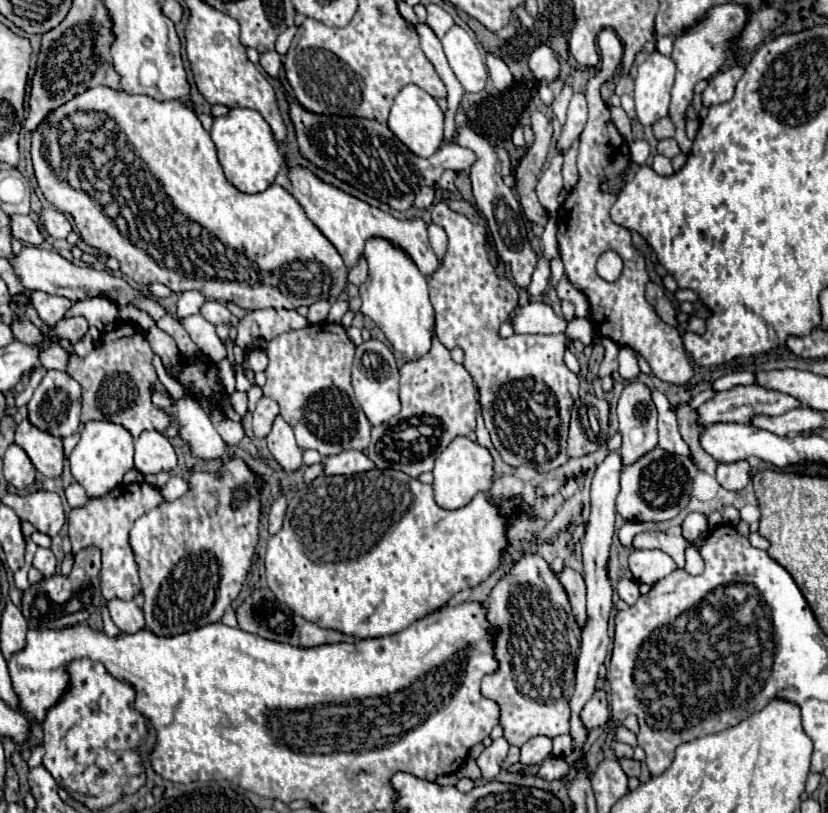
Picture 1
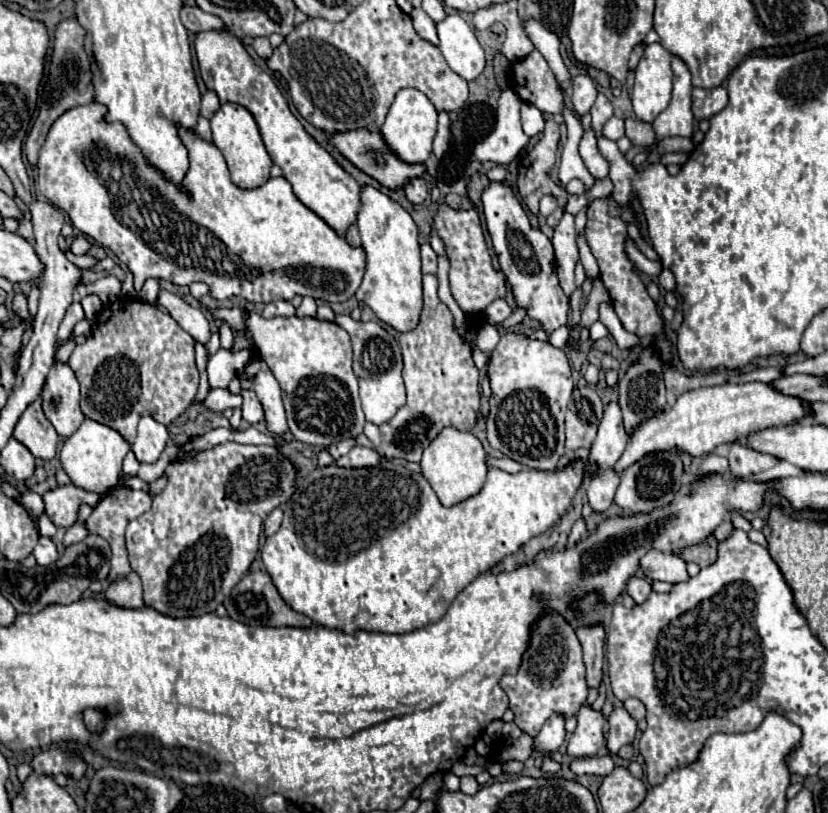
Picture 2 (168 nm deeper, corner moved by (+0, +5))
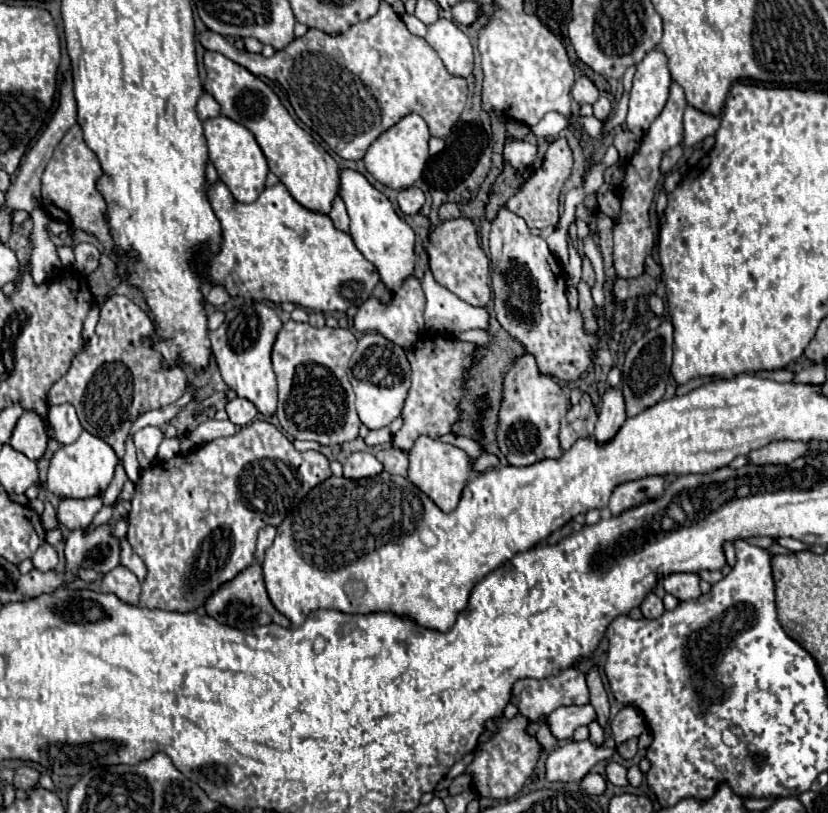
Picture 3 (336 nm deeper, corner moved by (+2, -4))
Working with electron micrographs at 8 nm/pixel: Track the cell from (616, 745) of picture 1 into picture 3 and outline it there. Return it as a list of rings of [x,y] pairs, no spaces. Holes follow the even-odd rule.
[[[623,707],[615,719],[611,721],[611,731],[613,731],[613,739],[617,745],[633,739],[633,737],[639,737],[643,731],[647,729],[645,725],[645,719],[641,715],[635,713],[633,707]]]

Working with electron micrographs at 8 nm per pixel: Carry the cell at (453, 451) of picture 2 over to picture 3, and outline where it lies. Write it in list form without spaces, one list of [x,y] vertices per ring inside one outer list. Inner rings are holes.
[[[417,437],[417,441],[413,443],[413,449],[409,449],[407,457],[409,457],[407,479],[413,485],[417,485],[441,511],[451,513],[457,507],[461,491],[465,487],[465,481],[471,473],[469,455],[455,445],[441,443],[441,441],[431,439],[431,437]]]

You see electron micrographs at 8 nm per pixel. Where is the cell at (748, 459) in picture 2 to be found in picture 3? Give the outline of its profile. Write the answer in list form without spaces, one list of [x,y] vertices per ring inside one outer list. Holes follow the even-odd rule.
[[[773,441],[761,449],[755,449],[749,453],[751,463],[755,465],[789,465],[801,455],[807,455],[809,447],[803,441]]]

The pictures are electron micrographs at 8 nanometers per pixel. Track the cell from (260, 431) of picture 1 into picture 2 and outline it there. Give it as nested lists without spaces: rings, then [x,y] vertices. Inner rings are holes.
[[[241,390],[241,394],[243,394],[243,406],[241,406],[243,418],[245,418],[249,424],[261,422],[261,420],[265,418],[265,414],[263,414],[263,406],[261,406],[259,398],[255,396],[255,392],[251,392],[251,390]]]

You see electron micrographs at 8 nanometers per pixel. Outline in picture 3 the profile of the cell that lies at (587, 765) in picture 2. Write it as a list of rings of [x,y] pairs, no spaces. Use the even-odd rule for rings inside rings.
[[[609,761],[609,765],[607,765],[607,781],[613,783],[613,785],[621,785],[621,787],[629,785],[627,767],[623,767],[623,765],[615,763],[615,761]]]

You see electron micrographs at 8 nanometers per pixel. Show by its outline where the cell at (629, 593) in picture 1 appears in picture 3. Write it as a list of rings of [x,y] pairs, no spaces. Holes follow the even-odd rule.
[[[649,593],[649,595],[645,597],[645,601],[641,603],[641,611],[643,611],[643,615],[645,615],[647,619],[657,619],[657,617],[661,617],[661,613],[665,611],[665,607],[663,607],[663,601],[661,601],[655,593]]]

